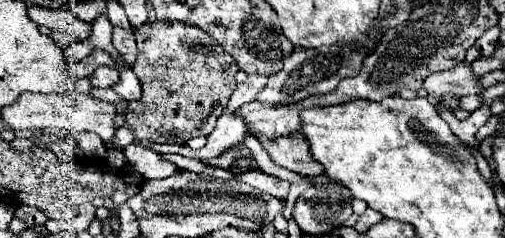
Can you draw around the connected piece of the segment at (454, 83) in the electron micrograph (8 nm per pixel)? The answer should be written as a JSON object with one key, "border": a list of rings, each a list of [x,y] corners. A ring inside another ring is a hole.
{"border":[[[465,62],[459,63],[449,71],[435,73],[425,79],[423,87],[429,95],[435,99],[441,97],[441,93],[457,93],[457,95],[475,95],[483,93],[483,87],[479,85],[479,75],[475,76],[471,65]]]}

